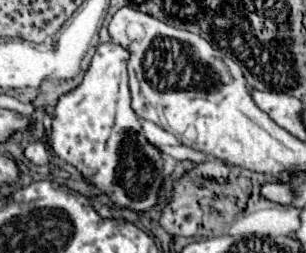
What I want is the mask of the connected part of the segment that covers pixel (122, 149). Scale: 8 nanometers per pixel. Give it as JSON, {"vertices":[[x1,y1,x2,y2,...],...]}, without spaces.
{"vertices":[[116,43,98,45,82,83,62,95,52,117,52,149,74,165,86,183,104,191,116,207,144,213,158,205,164,183,162,153,144,137,138,115,132,109,128,89,128,51]]}

